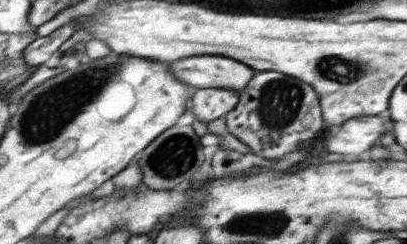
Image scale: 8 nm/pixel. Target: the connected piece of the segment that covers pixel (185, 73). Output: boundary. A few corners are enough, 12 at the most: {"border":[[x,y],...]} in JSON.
{"border":[[209,54],[174,61],[169,69],[196,89],[238,93],[256,73]]}

